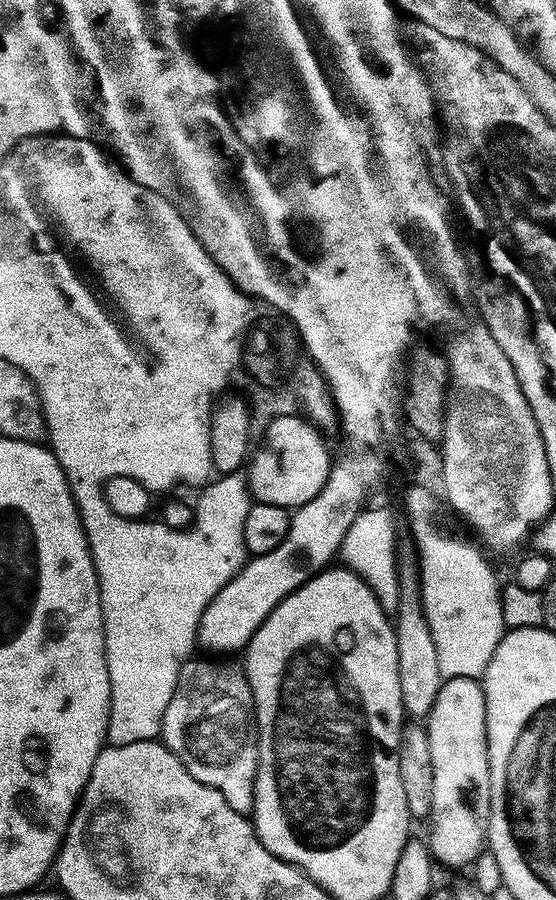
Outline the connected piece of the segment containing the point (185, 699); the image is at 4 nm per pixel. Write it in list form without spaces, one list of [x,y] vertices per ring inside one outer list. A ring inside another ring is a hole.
[[[193,658],[180,671],[174,698],[166,710],[163,743],[206,786],[218,790],[238,814],[253,815],[260,765],[260,734],[245,669]]]

